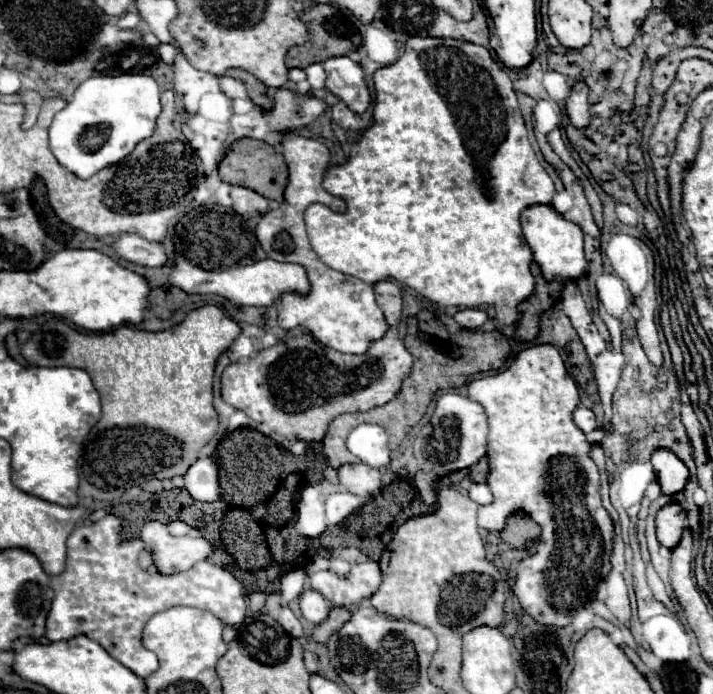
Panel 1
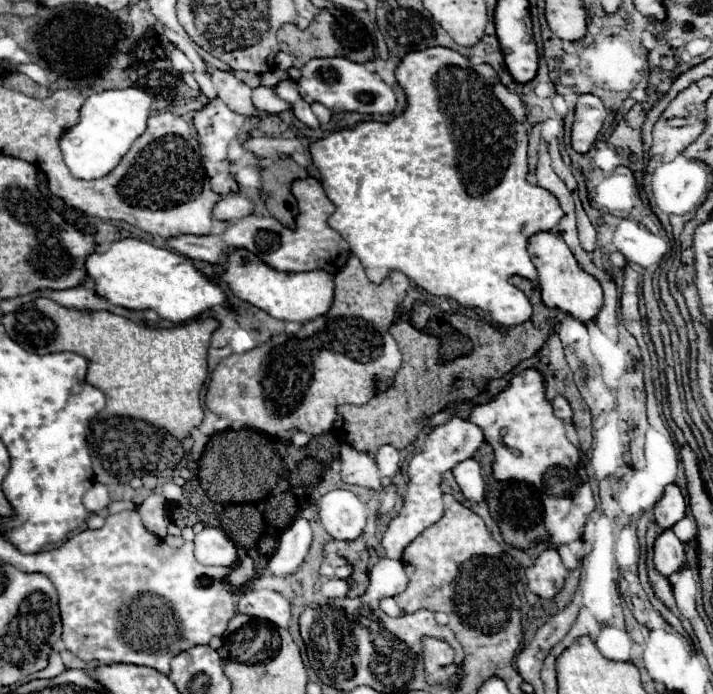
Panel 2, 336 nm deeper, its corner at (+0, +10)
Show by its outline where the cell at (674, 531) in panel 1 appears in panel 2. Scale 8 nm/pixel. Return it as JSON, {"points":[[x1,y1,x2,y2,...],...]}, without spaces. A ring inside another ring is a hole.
{"points":[[666,529,654,543,654,567,660,575,670,577,672,573,678,573,686,563,684,557,684,545,678,541,678,537]]}

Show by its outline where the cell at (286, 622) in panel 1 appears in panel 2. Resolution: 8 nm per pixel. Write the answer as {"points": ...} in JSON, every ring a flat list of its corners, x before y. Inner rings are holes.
{"points":[[250,589,240,597,238,613,258,619,276,619,276,625,288,627,290,603,272,589,262,589,262,591]]}

